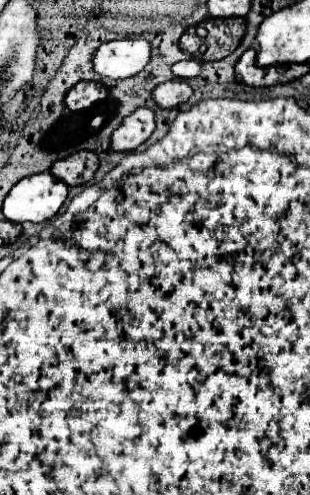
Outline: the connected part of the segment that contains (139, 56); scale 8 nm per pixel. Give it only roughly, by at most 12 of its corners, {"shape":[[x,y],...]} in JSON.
{"shape":[[143,37],[103,43],[95,73],[103,79],[137,75],[151,59]]}

